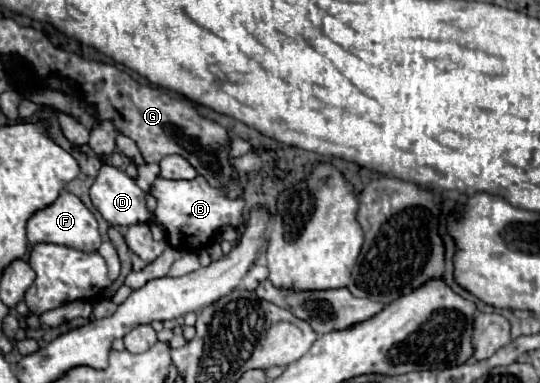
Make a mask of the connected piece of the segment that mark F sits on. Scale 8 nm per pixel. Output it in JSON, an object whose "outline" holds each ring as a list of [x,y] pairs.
{"outline":[[[62,191],[60,197],[36,211],[30,219],[28,219],[28,241],[30,245],[36,245],[36,243],[58,243],[58,245],[66,245],[66,247],[72,247],[72,249],[80,249],[80,251],[86,251],[86,253],[94,253],[98,251],[102,239],[100,239],[99,225],[96,223],[95,216],[88,211],[88,207],[72,193],[68,191]]]}

